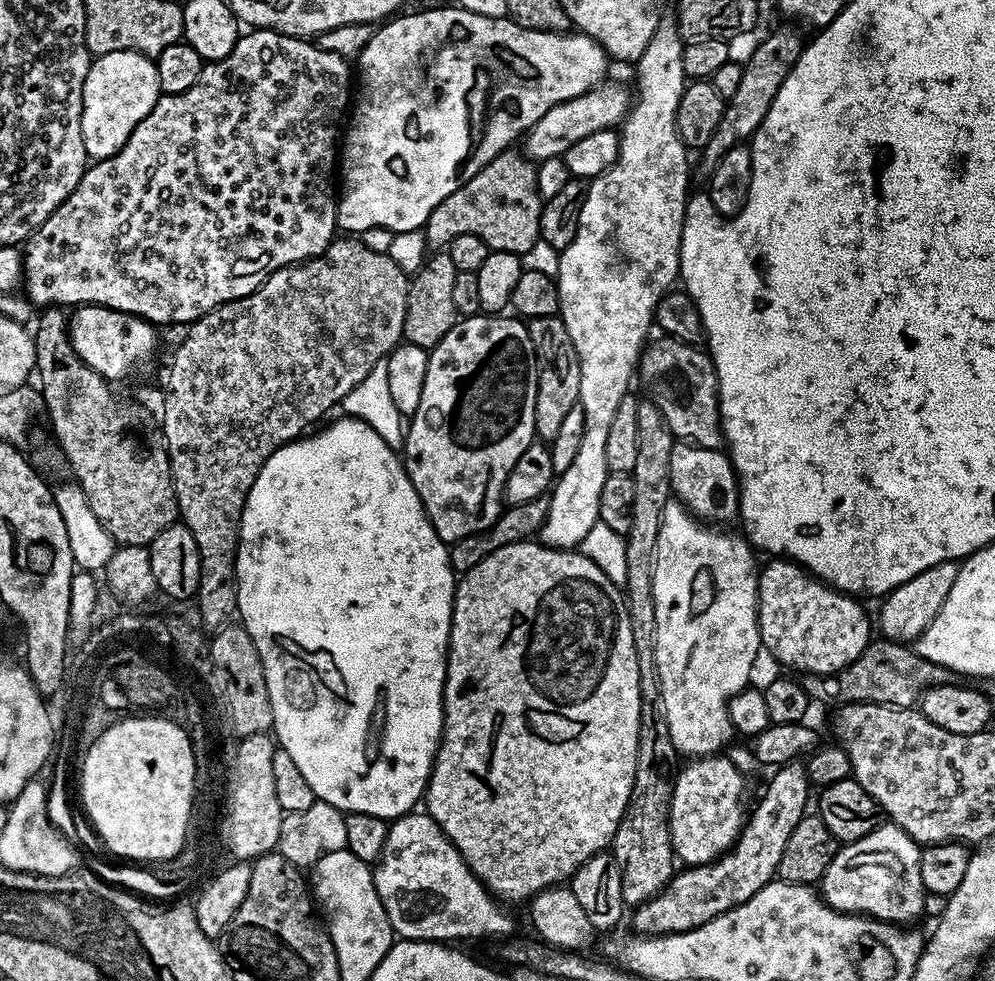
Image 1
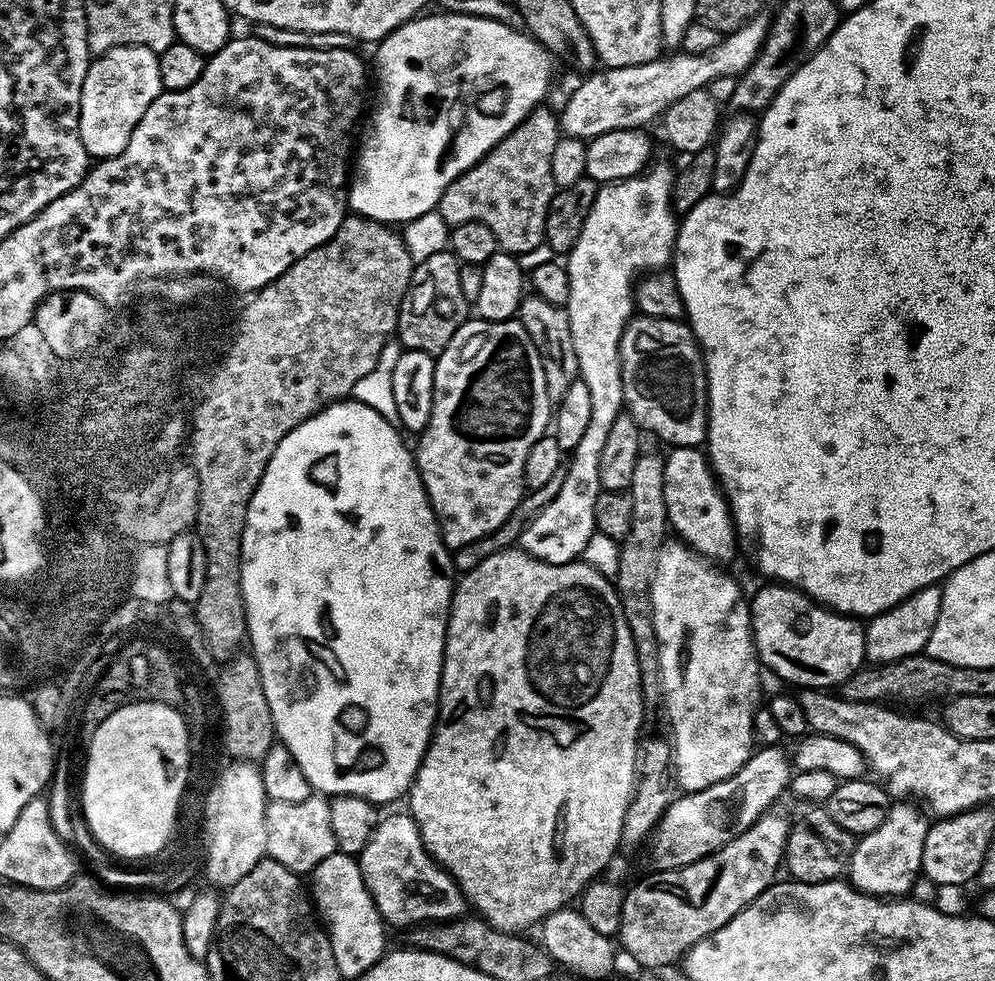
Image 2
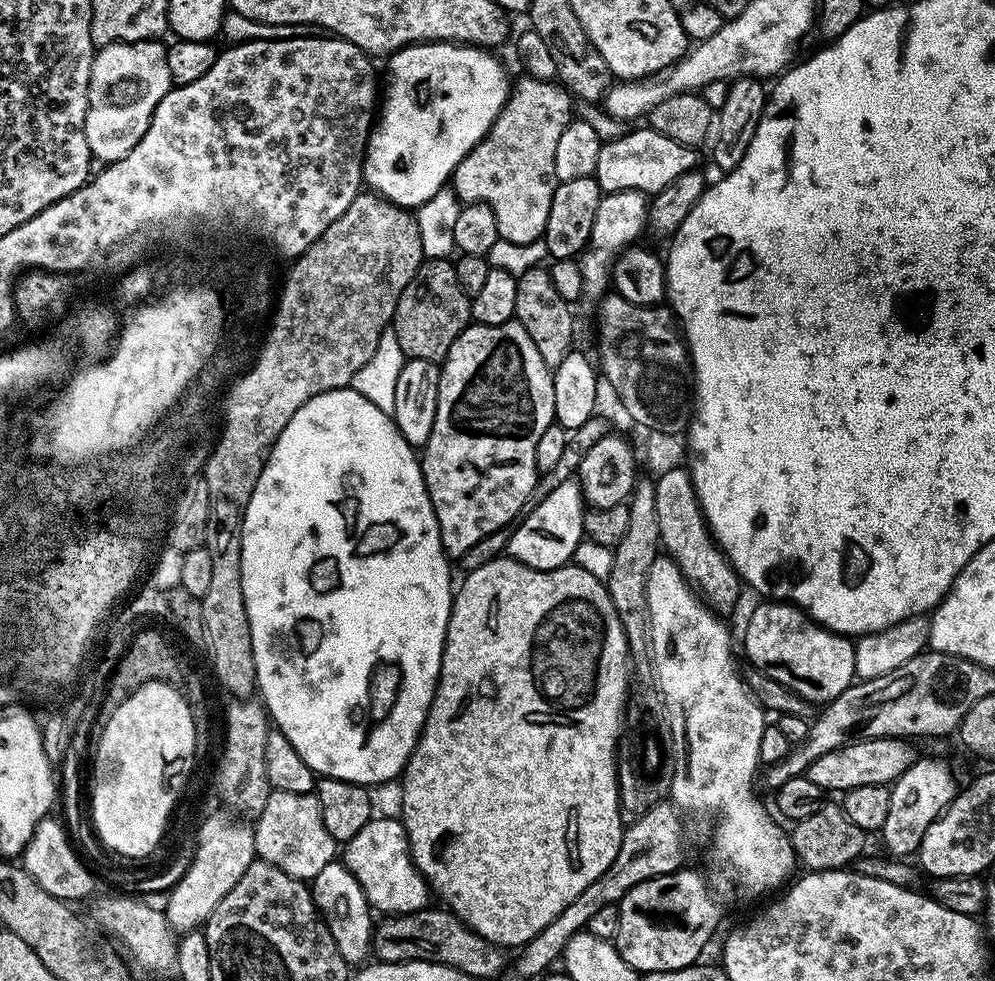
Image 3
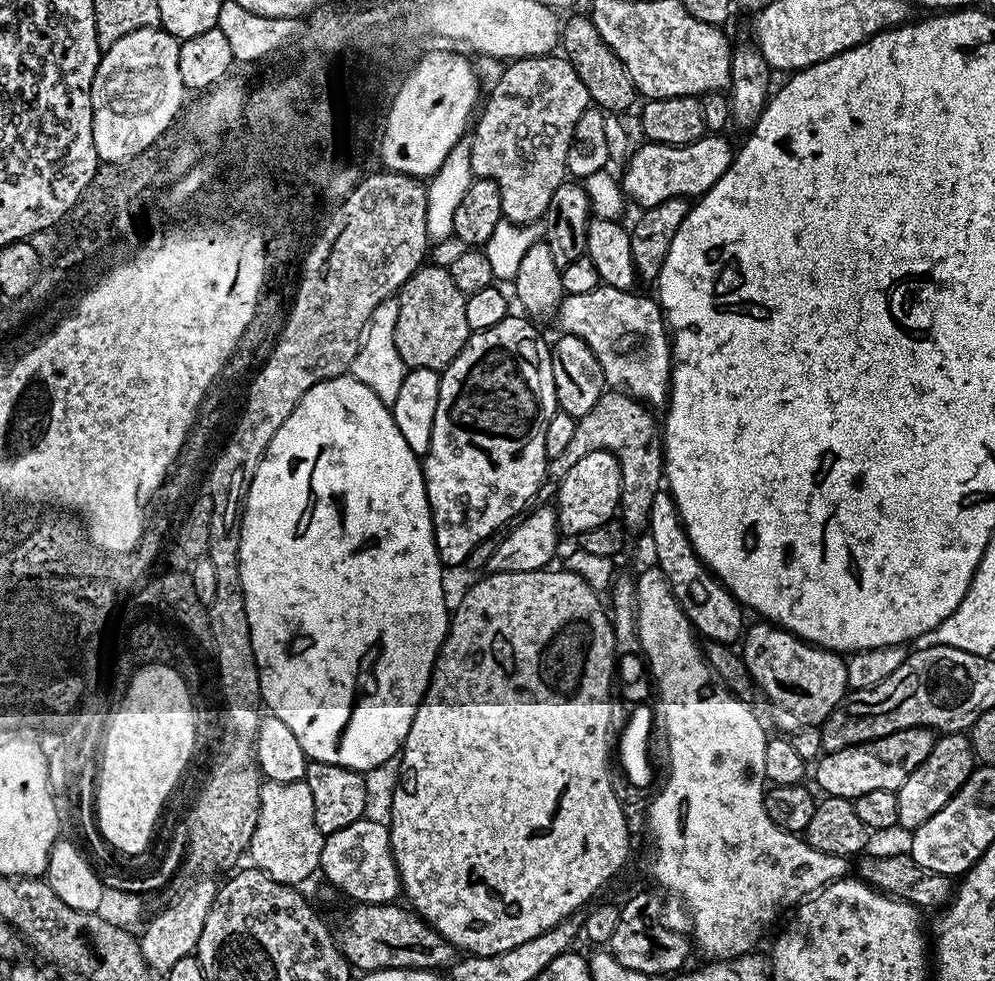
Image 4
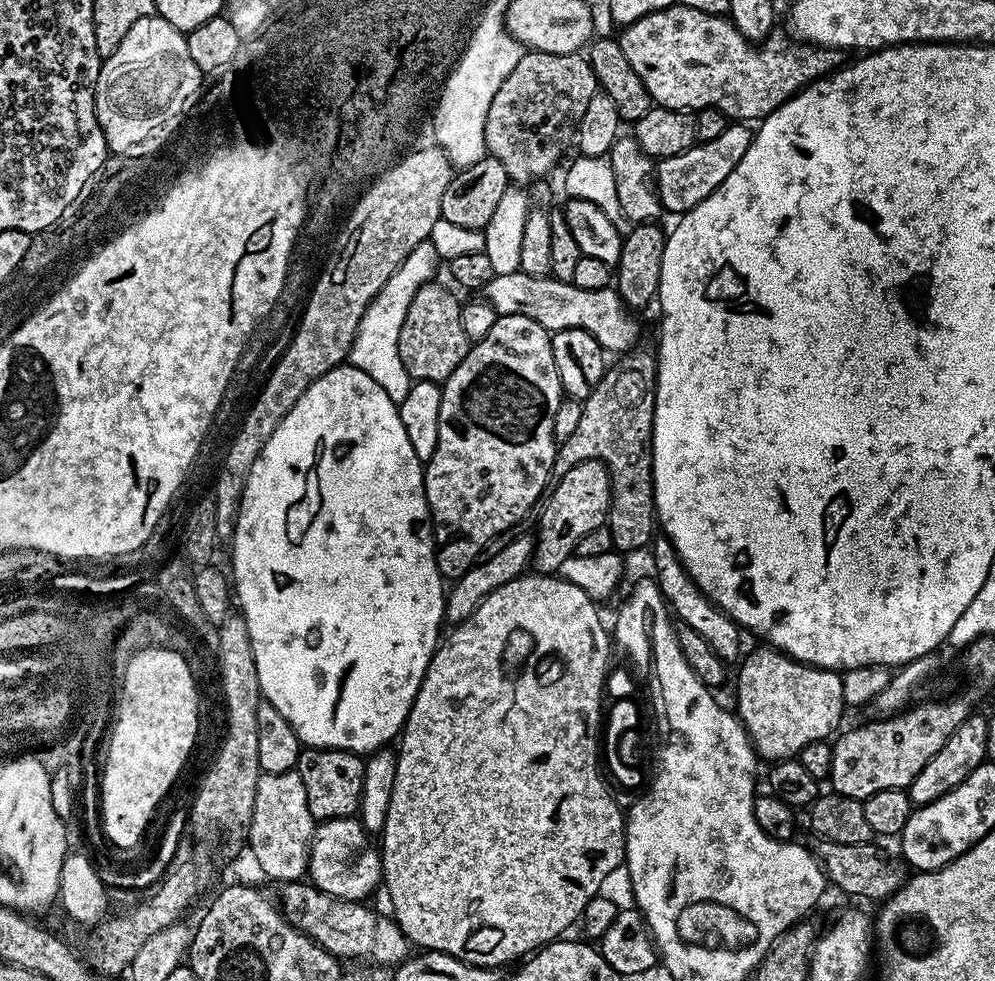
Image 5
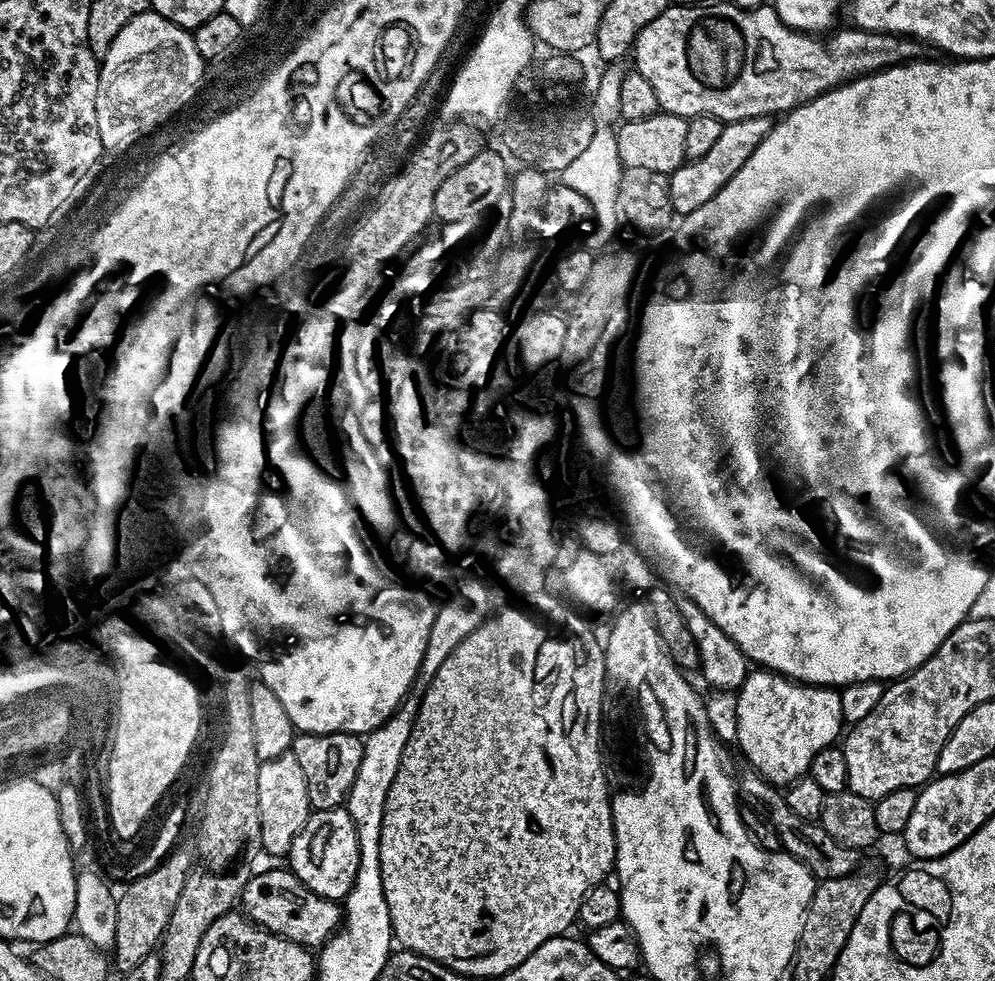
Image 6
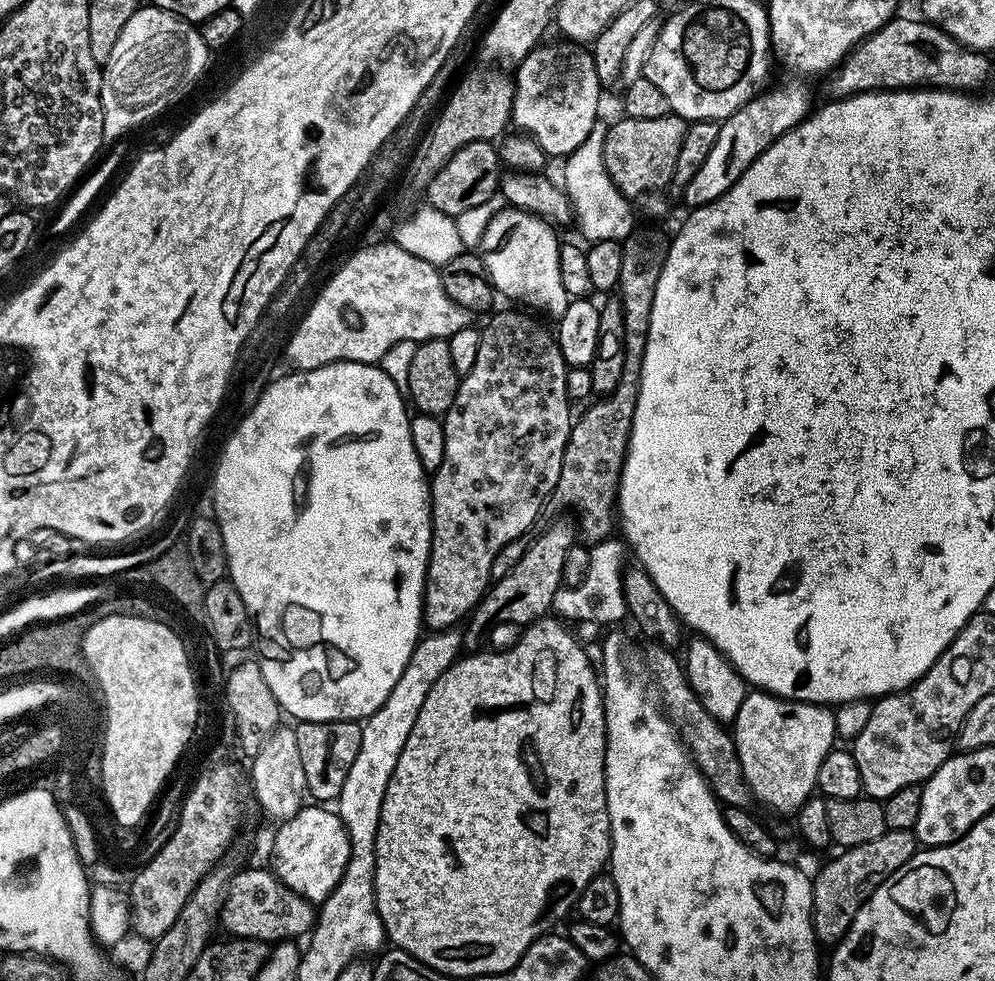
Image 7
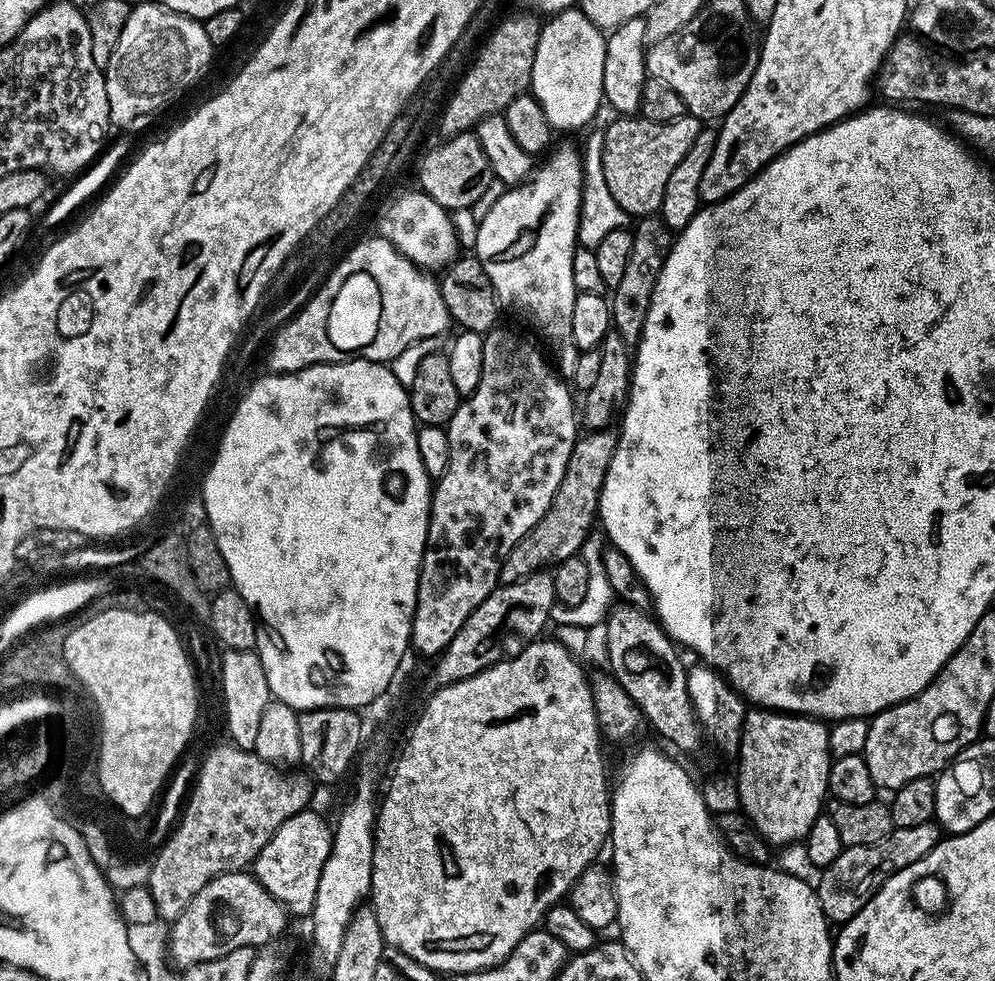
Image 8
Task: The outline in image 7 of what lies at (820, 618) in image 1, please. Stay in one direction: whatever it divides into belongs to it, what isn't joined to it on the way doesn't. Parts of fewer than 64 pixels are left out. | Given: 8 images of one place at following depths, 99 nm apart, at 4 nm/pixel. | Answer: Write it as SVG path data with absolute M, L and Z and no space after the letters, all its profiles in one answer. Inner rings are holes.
M749 691L748 697L738 706L734 721L734 739L738 758L742 762L742 774L750 786L753 797L761 800L772 812L791 817L817 791L816 779L822 766L822 758L837 743L836 714L831 707L822 704L804 704L801 700L781 700L768 692Z

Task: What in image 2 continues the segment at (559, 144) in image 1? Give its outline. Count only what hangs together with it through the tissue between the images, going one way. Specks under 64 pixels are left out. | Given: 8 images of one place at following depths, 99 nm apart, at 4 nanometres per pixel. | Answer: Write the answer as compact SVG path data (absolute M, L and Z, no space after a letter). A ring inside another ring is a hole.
M753 18L736 32L727 33L720 44L706 54L690 54L680 50L638 66L604 68L585 75L581 79L584 81L565 102L564 109L559 109L561 133L587 142L610 130L643 129L648 126L644 124L650 123L655 116L656 119L663 117L664 111L678 102L678 98L690 94L690 90L707 88L719 76L739 77L754 62L768 36L769 21L760 19Z

